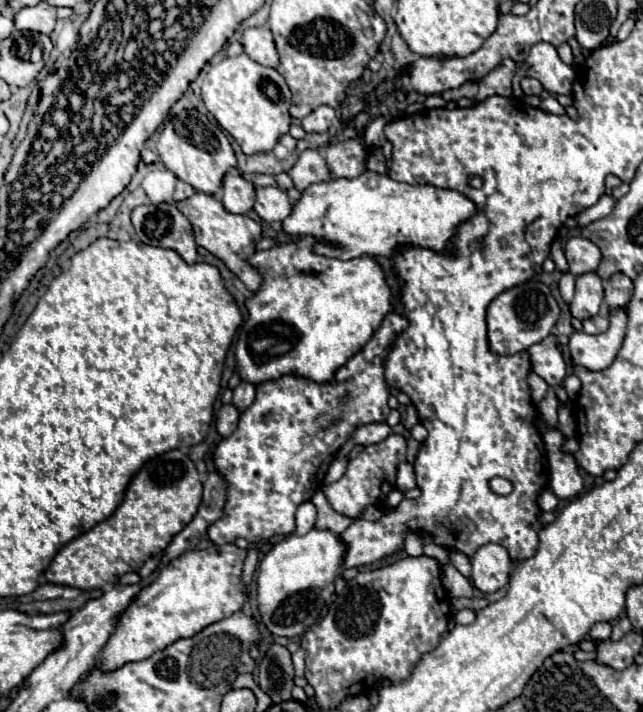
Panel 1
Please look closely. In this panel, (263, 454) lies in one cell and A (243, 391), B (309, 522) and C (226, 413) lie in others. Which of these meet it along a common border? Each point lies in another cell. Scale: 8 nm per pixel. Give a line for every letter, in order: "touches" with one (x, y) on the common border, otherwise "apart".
A: touches (253, 402)
B: touches (295, 514)
C: touches (234, 429)

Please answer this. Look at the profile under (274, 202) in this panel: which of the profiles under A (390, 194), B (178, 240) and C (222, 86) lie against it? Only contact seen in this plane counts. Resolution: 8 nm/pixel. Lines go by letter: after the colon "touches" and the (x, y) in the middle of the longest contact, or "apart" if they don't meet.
A: touches (289, 214)
B: apart
C: apart

